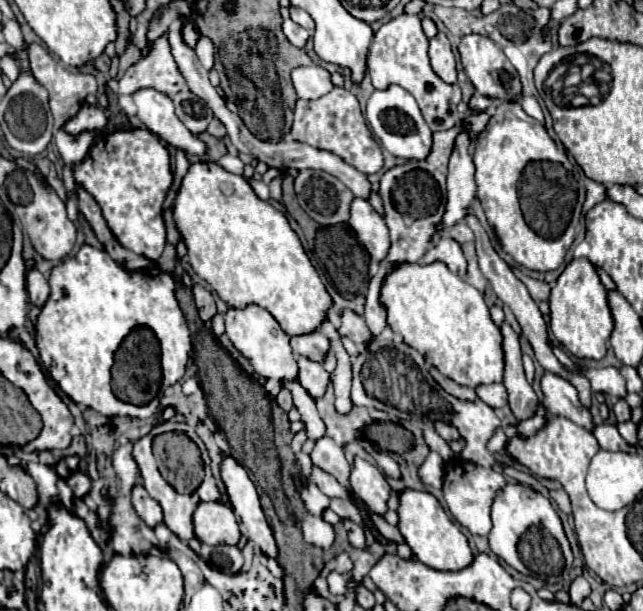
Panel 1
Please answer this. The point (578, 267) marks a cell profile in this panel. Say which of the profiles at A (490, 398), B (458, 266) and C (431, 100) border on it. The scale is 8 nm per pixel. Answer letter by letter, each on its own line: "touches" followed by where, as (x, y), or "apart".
A: apart
B: apart
C: apart

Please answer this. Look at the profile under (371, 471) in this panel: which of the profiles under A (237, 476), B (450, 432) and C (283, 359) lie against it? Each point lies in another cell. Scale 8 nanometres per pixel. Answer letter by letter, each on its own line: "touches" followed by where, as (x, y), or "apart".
A: apart
B: apart
C: apart

